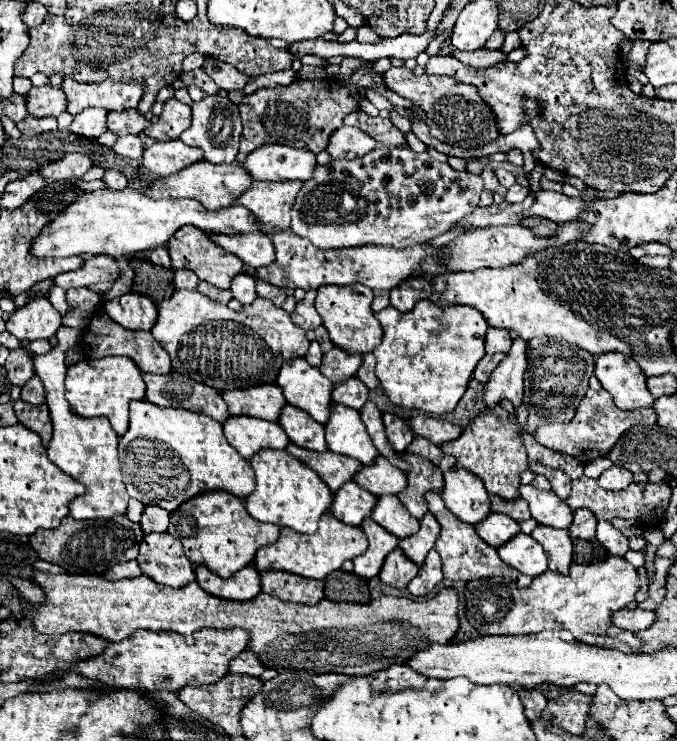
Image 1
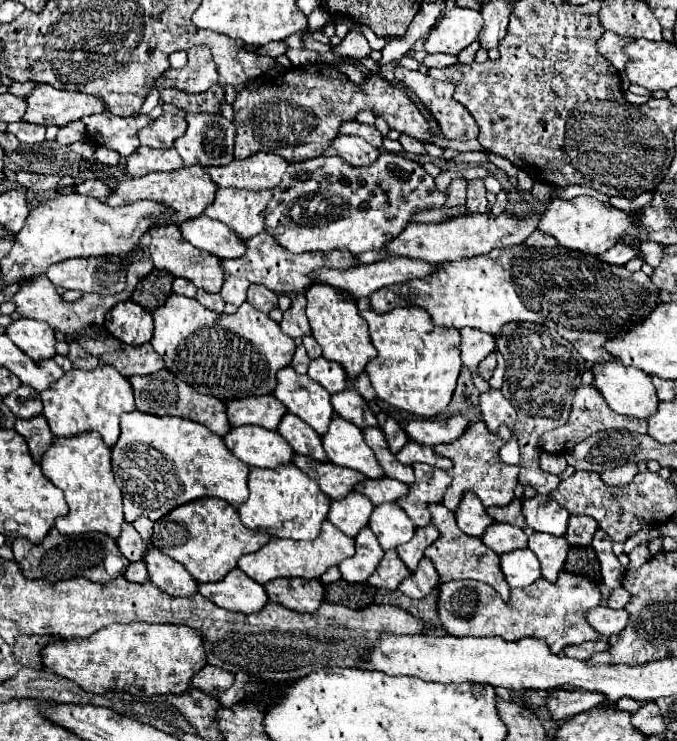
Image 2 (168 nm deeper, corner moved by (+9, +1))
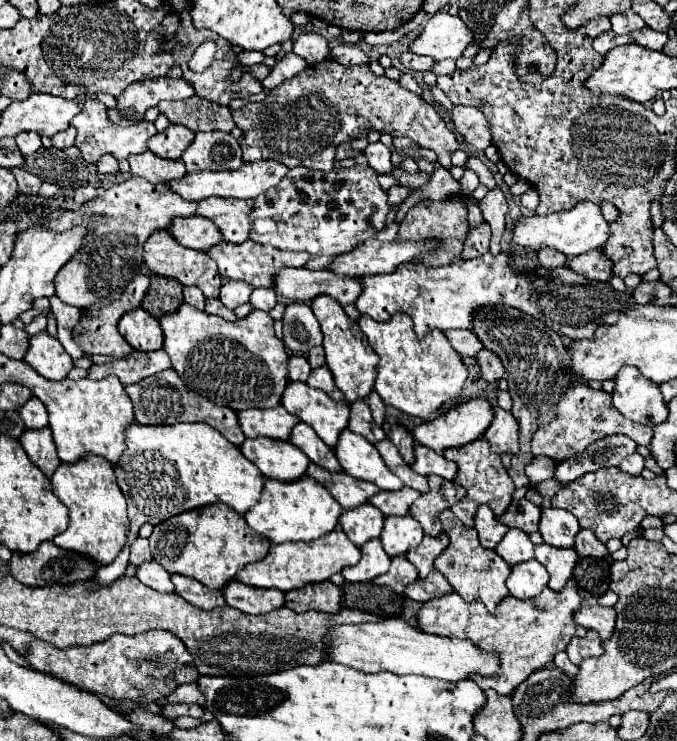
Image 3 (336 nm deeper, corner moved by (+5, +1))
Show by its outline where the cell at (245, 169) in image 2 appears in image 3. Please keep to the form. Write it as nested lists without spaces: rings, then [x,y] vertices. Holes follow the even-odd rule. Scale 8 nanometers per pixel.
[[[262,161],[262,163],[244,163],[244,167],[240,167],[238,171],[196,171],[196,173],[188,173],[182,179],[170,181],[172,191],[176,191],[180,197],[184,199],[192,199],[192,201],[200,201],[206,197],[234,197],[234,199],[256,199],[258,195],[266,193],[268,189],[274,189],[282,177],[288,173],[288,167],[282,167],[282,163],[274,163],[274,161]]]

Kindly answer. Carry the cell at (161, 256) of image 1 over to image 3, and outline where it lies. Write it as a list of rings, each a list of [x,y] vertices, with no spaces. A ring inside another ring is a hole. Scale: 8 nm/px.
[[[138,273],[132,283],[128,285],[128,289],[124,291],[124,295],[110,303],[110,305],[92,305],[89,308],[85,309],[82,313],[82,317],[78,319],[78,325],[72,329],[72,339],[76,341],[76,345],[84,351],[84,353],[90,353],[90,355],[110,355],[114,359],[122,359],[126,355],[132,353],[132,347],[126,343],[126,339],[118,333],[116,325],[118,325],[118,319],[126,313],[126,311],[132,311],[136,307],[140,307],[140,301],[148,289],[148,275],[142,275]],[[90,313],[90,315],[88,315]]]

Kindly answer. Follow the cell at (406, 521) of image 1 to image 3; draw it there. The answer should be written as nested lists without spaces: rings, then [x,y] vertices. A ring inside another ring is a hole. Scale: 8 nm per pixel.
[[[390,515],[384,519],[384,529],[380,535],[382,547],[390,557],[404,555],[410,547],[416,547],[424,537],[420,523],[412,515]]]

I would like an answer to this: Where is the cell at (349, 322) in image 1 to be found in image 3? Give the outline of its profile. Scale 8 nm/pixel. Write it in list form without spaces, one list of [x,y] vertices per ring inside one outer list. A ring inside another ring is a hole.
[[[318,295],[312,299],[312,311],[322,327],[326,365],[332,371],[338,389],[346,395],[348,403],[354,403],[356,399],[364,399],[372,391],[376,379],[376,365],[378,365],[376,351],[368,345],[366,335],[362,333],[358,323],[346,315],[344,307],[336,299],[328,295]]]

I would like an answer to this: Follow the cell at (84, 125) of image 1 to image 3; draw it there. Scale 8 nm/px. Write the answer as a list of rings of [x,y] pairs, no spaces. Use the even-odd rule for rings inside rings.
[[[68,127],[66,131],[62,131],[62,133],[52,137],[52,145],[56,149],[66,149],[66,147],[74,145],[74,139],[76,139],[76,131],[74,131],[74,127]]]

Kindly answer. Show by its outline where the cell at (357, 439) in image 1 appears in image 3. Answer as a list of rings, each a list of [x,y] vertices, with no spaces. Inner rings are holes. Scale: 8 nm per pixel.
[[[350,429],[342,431],[338,443],[334,445],[334,453],[342,465],[342,471],[356,479],[376,483],[380,489],[388,491],[398,491],[404,487],[404,483],[390,473],[376,447],[362,435],[350,433]]]

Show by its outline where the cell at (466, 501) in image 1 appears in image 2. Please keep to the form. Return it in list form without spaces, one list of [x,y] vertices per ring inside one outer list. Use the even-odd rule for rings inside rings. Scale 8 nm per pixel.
[[[466,495],[466,499],[462,499],[462,507],[456,511],[456,521],[458,527],[470,537],[482,537],[484,531],[494,523],[476,495]]]

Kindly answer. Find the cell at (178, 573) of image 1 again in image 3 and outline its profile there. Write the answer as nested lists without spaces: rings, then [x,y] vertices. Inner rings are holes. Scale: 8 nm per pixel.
[[[170,575],[170,581],[174,583],[174,591],[182,599],[186,599],[188,603],[192,603],[200,609],[214,609],[214,607],[224,605],[222,591],[208,589],[206,585],[198,583],[196,579],[190,579],[190,577],[184,577],[184,575]]]

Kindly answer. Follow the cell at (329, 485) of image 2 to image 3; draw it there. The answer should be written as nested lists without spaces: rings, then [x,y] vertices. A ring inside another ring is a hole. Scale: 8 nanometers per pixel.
[[[316,463],[308,465],[308,475],[322,483],[344,509],[354,509],[378,493],[378,487],[374,487],[374,483],[354,479],[352,475],[344,475],[344,471],[326,471]]]

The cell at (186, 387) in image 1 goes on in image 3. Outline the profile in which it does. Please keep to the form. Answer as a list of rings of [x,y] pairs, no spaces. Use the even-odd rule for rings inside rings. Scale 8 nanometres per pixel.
[[[166,369],[160,371],[156,375],[146,377],[144,381],[136,383],[136,385],[128,385],[126,387],[128,397],[134,403],[134,415],[136,415],[136,423],[144,423],[144,425],[174,425],[174,423],[182,423],[182,421],[202,421],[212,425],[216,431],[220,431],[230,443],[234,445],[242,445],[242,439],[246,439],[242,435],[238,417],[234,411],[230,411],[230,407],[222,407],[222,405],[214,405],[208,399],[202,399],[202,395],[190,391],[182,379],[178,377],[178,373],[174,369]]]

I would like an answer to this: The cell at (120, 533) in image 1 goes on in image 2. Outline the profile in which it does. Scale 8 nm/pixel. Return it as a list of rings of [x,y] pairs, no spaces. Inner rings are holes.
[[[50,529],[44,543],[40,543],[40,545],[30,545],[28,539],[16,537],[12,541],[12,553],[14,553],[14,561],[18,563],[18,567],[26,579],[44,579],[48,583],[58,583],[62,579],[72,579],[72,577],[84,577],[94,583],[108,583],[110,575],[104,569],[104,557],[110,553],[122,557],[116,541],[106,539],[106,535],[64,537],[64,535],[58,535],[56,529]]]

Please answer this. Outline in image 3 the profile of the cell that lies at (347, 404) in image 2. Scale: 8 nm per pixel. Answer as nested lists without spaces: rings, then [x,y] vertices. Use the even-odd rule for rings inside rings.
[[[358,399],[354,403],[350,403],[350,421],[348,421],[348,429],[366,437],[370,443],[378,443],[382,441],[386,435],[382,431],[382,427],[378,427],[372,419],[370,407],[366,405],[364,399]]]

